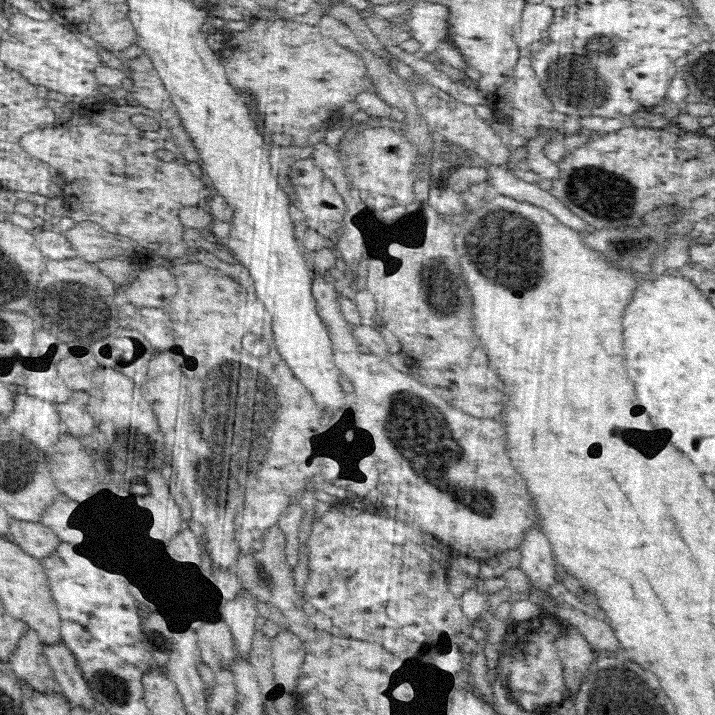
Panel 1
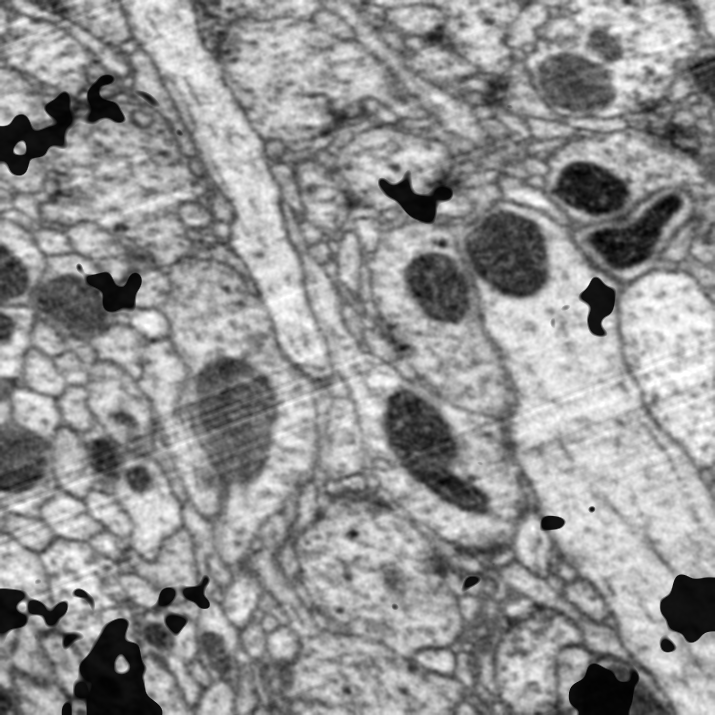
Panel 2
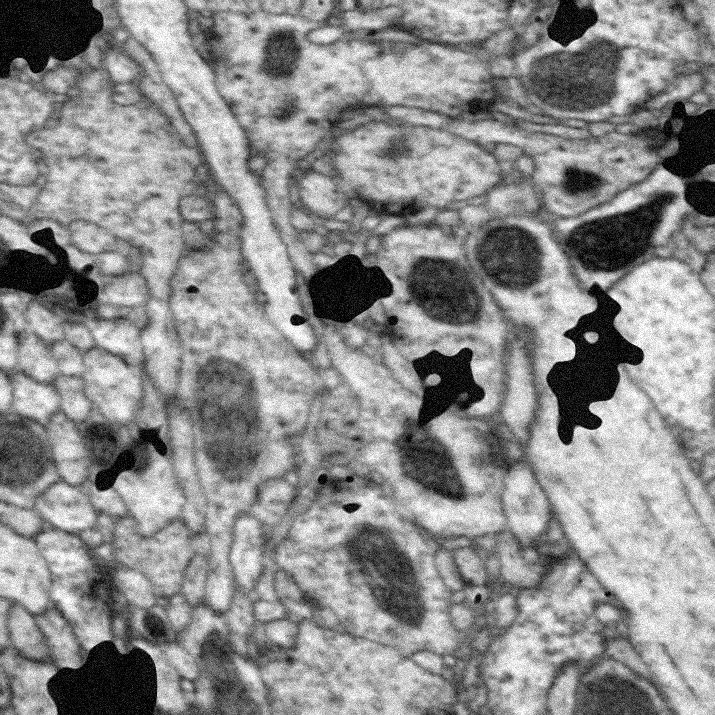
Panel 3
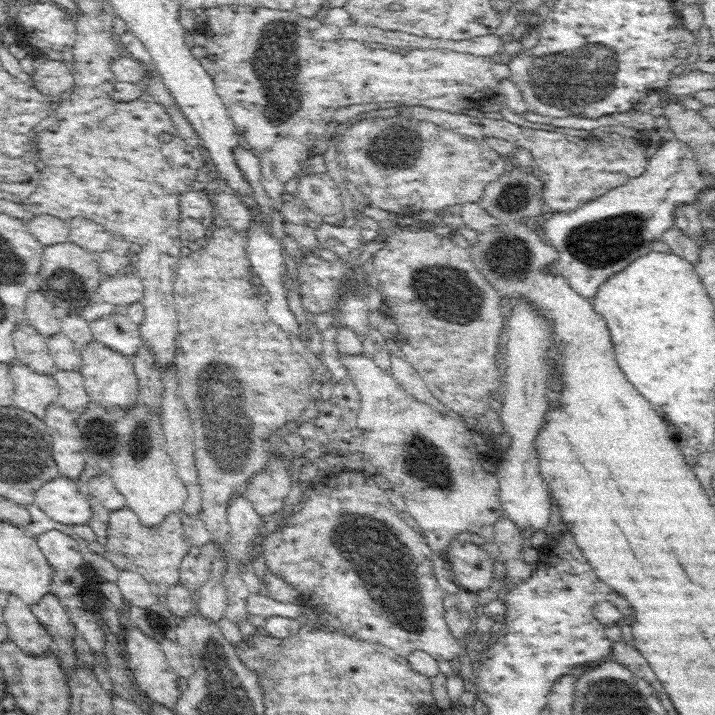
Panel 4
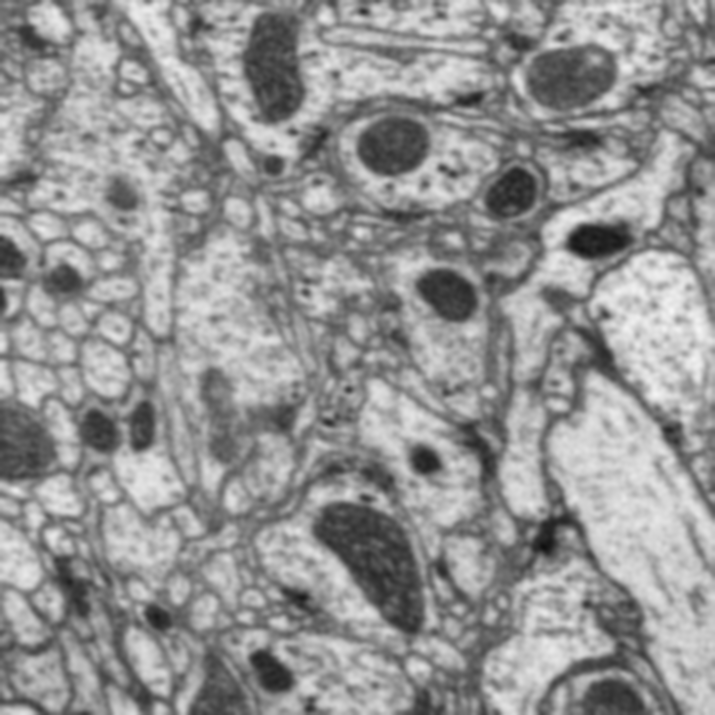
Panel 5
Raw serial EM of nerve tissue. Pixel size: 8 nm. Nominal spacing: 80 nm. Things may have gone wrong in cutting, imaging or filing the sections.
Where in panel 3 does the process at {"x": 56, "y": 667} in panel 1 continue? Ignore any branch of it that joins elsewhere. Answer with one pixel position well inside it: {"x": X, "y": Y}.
{"x": 65, "y": 651}

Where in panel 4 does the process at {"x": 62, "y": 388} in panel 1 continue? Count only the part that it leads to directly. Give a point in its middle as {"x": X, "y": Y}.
{"x": 32, "y": 348}

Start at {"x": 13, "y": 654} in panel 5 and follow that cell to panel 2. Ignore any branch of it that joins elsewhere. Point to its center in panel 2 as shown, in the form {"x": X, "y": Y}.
{"x": 43, "y": 708}

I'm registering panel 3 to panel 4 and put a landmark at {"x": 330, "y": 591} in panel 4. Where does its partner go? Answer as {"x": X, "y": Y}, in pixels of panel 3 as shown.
{"x": 330, "y": 591}

